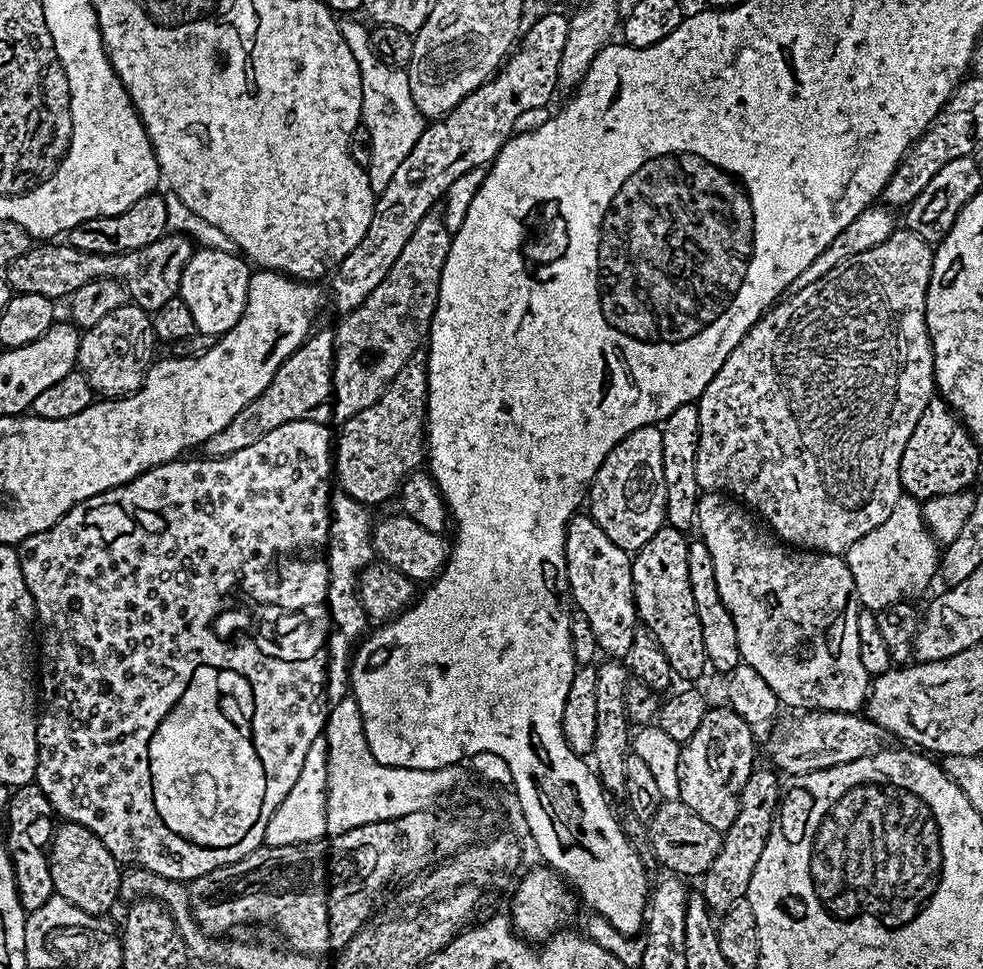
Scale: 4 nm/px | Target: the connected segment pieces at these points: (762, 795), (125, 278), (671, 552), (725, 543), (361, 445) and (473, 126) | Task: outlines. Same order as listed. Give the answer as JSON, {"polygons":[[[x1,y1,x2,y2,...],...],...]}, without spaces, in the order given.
{"polygons":[[[757,767,750,774,746,786,742,786,738,818,734,818,730,830,722,833,724,841,718,850,718,858,714,858,710,870,702,877,702,891,713,913,722,914,747,897,750,878,754,878,754,866,758,866,758,858,762,858,762,850,778,819,782,803,781,777,768,768]],[[166,234,158,238,158,242,150,242,150,246,142,246,142,250,130,250,122,254,90,254,86,250,71,248,67,242,40,242,22,258,14,258,6,269,9,288,16,294,42,294,47,300,59,301,59,296,71,297,86,282,94,282,98,278,118,280,128,290,129,297,137,306,151,314,156,312,170,298,180,291,180,279,186,262,190,262,194,244,187,235,172,236]],[[667,526,657,527,656,533,638,549,632,560,632,592,636,596,636,611,639,619,642,621,643,627,652,633,652,637,656,639,658,646,662,646,666,658,670,662,670,666,674,667,675,664,680,664,680,669,675,672,675,675,679,679,688,680,684,682,696,682,696,679,703,674,704,668,706,672,706,661,704,659,704,647,702,646,702,622,698,622,698,614,694,610,694,594,690,594,690,578,686,570,686,554,688,553,689,543,689,537,685,533,679,532,676,528,669,528]],[[705,491,701,495,696,507,695,527,700,528,699,539,704,541,706,550,710,550,710,558,714,558,714,578,718,578,718,594,722,594,722,602,734,618,734,626,738,630,741,661,749,664,754,670,758,670,758,674,762,674,762,678,766,678,766,682,770,682,770,690,774,690,781,705,789,704,792,708,804,708,800,710,859,713,865,707,868,698,870,677,862,666,862,658,858,658,858,618,862,611,862,605,856,596,854,574,850,574,847,559,840,554,801,550,785,544,775,532,765,527,743,503,733,502,718,492]],[[413,358,373,404,339,425,334,440,334,479,340,489,365,506,393,499,400,485,419,469,416,467,425,463,427,410,428,365]],[[548,12,538,17,529,28,527,25,523,29,522,39,495,75,466,94,446,115,433,119,425,127,420,137,430,138,436,144,436,190,440,197,471,168,483,169,491,165,505,140,513,135,519,116,535,108,544,108,551,102,558,89,567,33,568,16,565,13]]]}

